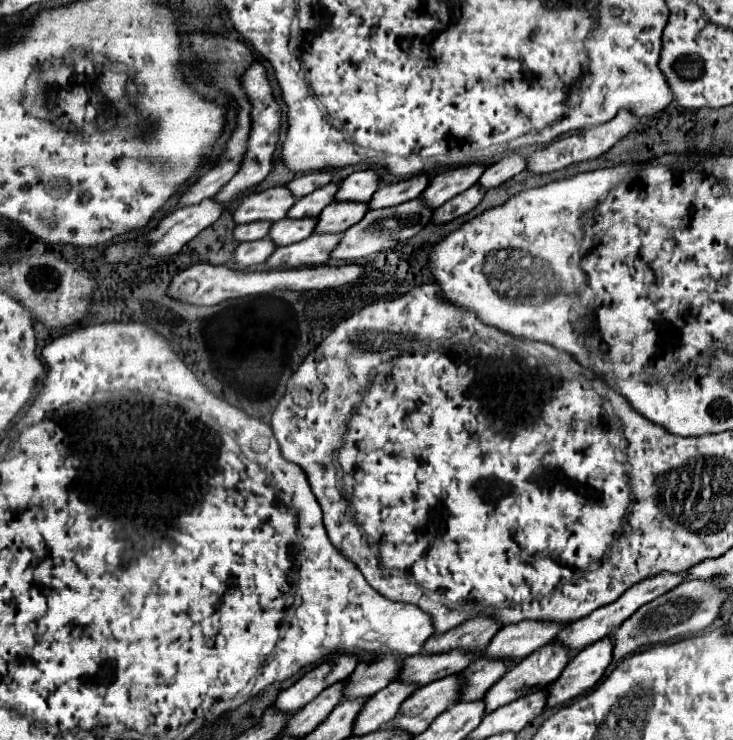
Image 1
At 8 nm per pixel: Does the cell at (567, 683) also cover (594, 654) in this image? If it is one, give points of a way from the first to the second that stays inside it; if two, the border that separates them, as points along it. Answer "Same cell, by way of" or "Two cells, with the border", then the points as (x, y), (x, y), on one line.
Same cell, by way of (576, 682)

